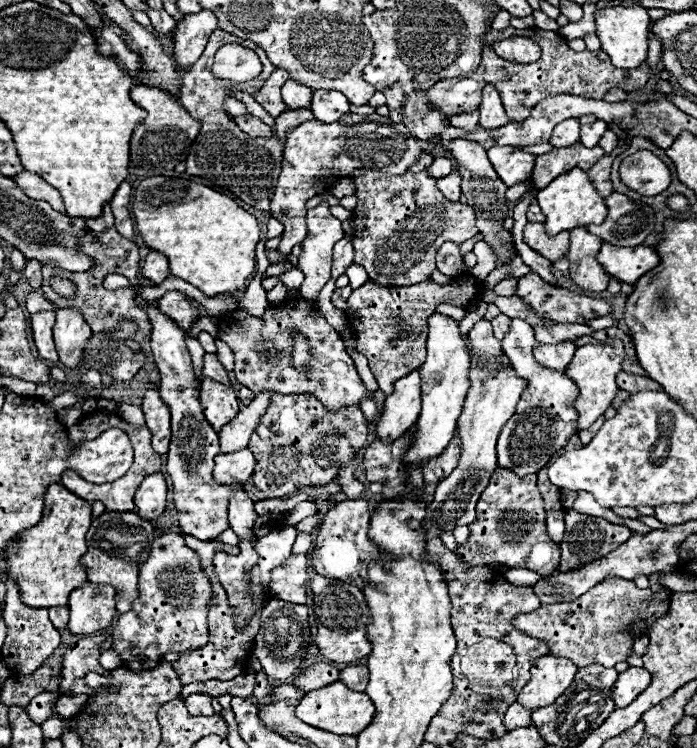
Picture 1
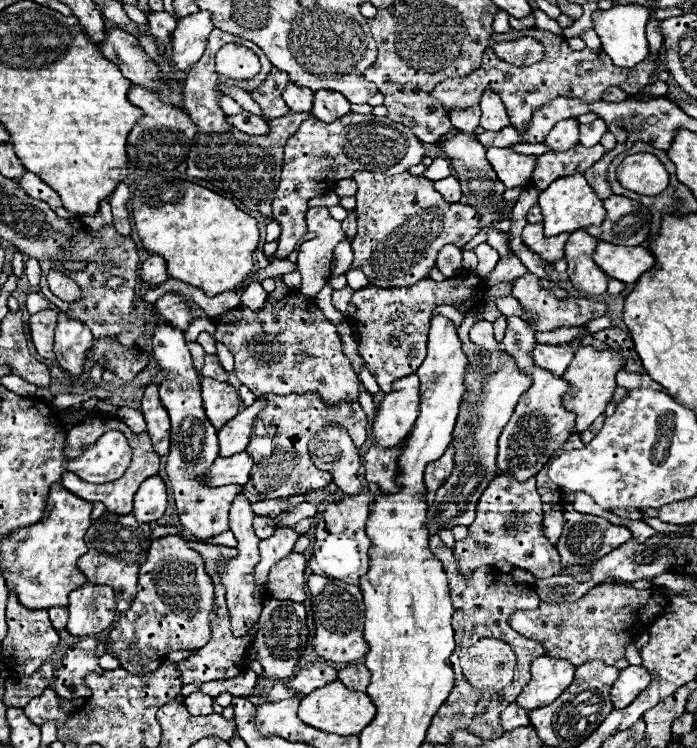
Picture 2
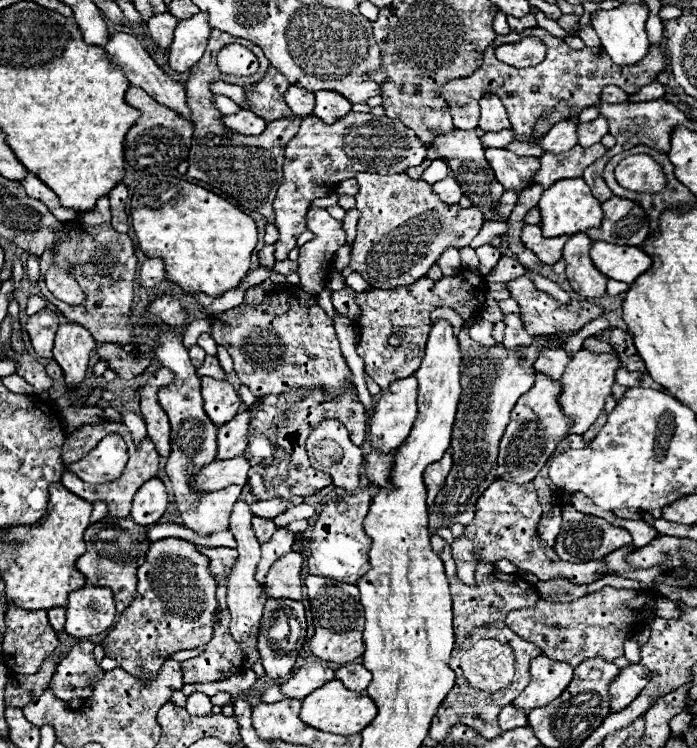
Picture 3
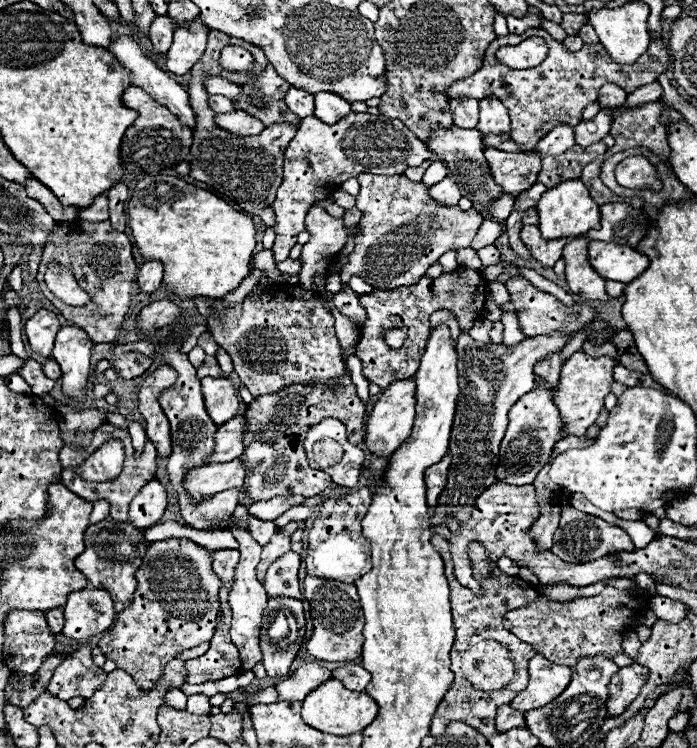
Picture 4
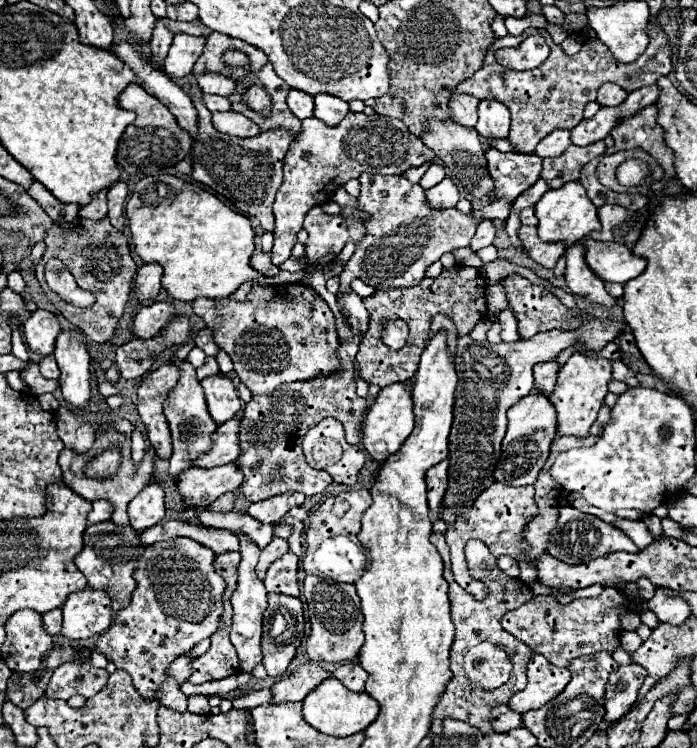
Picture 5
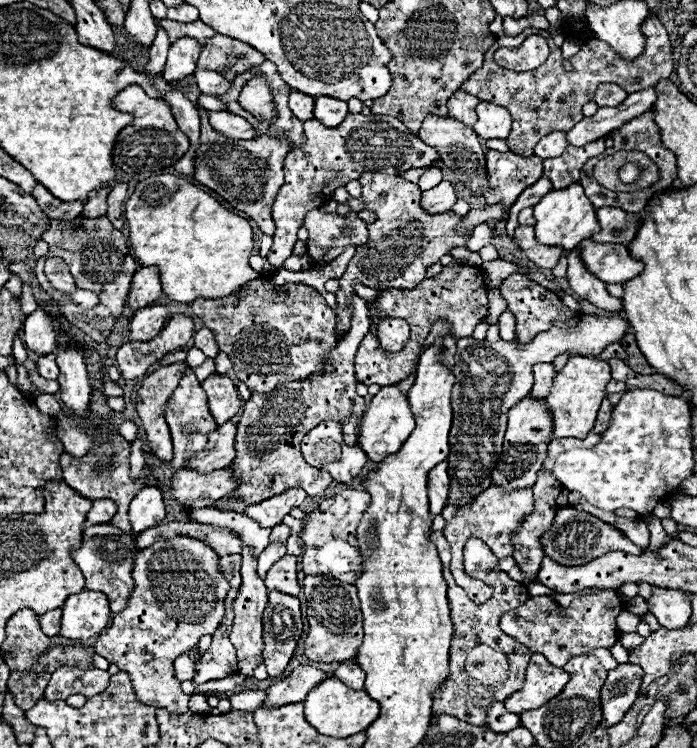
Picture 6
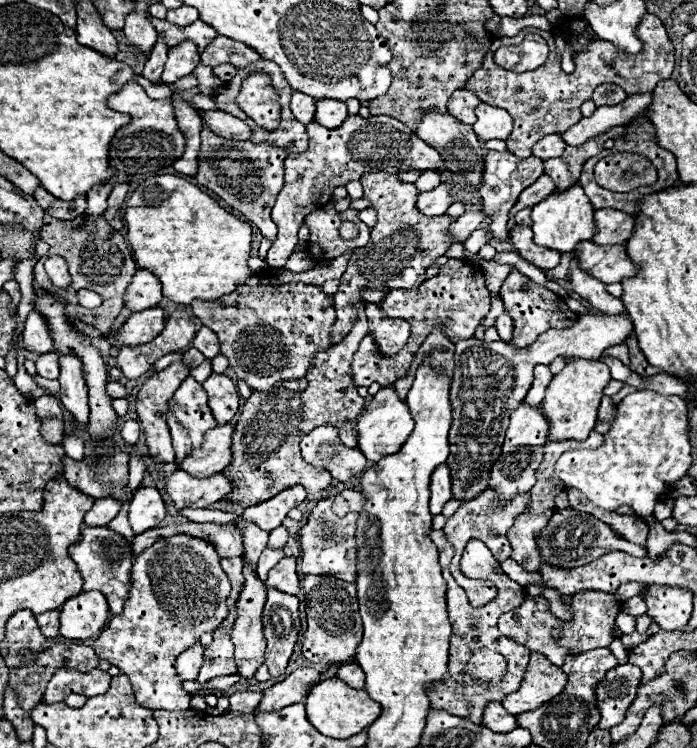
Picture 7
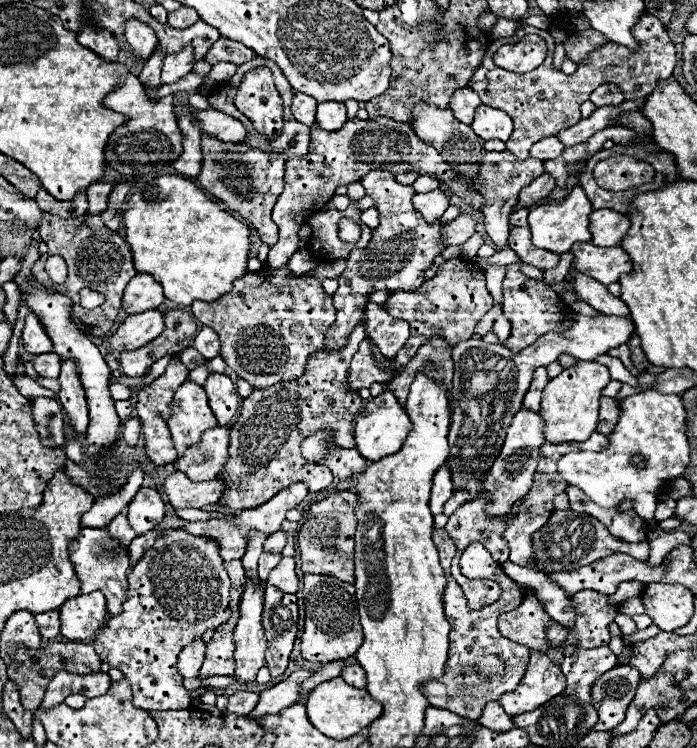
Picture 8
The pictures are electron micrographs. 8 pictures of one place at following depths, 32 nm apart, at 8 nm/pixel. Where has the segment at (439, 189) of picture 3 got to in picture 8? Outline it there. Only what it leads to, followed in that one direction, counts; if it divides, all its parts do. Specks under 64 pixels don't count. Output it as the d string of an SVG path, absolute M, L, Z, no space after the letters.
M440 186L438 190L428 194L416 194L412 198L412 204L416 212L420 212L428 224L434 224L436 220L442 218L442 214L450 206L450 198L446 196L446 190Z

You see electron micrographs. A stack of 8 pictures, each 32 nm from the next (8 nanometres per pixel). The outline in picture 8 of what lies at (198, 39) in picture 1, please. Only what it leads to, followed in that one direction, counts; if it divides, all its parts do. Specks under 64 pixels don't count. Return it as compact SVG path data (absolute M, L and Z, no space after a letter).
M184 48L182 52L166 56L164 64L162 64L162 84L178 82L182 76L192 72L192 64L194 62L196 60L192 56L192 48Z

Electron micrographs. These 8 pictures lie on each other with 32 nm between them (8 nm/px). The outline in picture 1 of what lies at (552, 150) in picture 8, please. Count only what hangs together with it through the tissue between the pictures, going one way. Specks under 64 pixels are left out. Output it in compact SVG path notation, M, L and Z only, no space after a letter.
M568 118L568 120L562 120L560 124L556 124L548 144L552 144L552 148L568 148L568 146L576 144L578 138L580 138L580 122L578 122L578 118Z

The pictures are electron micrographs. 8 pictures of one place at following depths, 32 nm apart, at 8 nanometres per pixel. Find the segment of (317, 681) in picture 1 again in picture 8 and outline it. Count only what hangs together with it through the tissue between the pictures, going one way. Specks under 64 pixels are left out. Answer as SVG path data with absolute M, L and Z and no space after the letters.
M298 670L294 674L290 674L284 682L260 692L260 700L256 704L256 708L248 714L256 724L262 722L264 716L268 714L278 714L282 708L288 708L288 704L292 706L298 700L298 690L300 684L304 680L308 680L308 676L312 676L310 670Z

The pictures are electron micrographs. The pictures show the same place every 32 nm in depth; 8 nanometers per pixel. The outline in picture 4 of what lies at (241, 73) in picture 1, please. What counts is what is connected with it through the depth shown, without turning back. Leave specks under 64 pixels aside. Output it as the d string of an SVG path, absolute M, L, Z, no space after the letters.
M238 46L226 48L220 58L222 58L220 62L222 62L224 70L230 70L230 72L244 72L244 74L250 74L250 72L252 72L254 60L252 60L252 56L250 56L244 48L238 48Z

